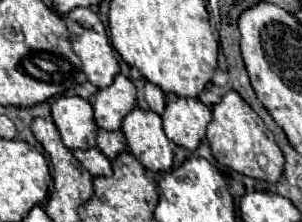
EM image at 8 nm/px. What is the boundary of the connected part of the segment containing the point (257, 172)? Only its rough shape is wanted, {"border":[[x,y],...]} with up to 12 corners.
{"border":[[236,91],[212,107],[216,161],[268,183],[284,155]]}

